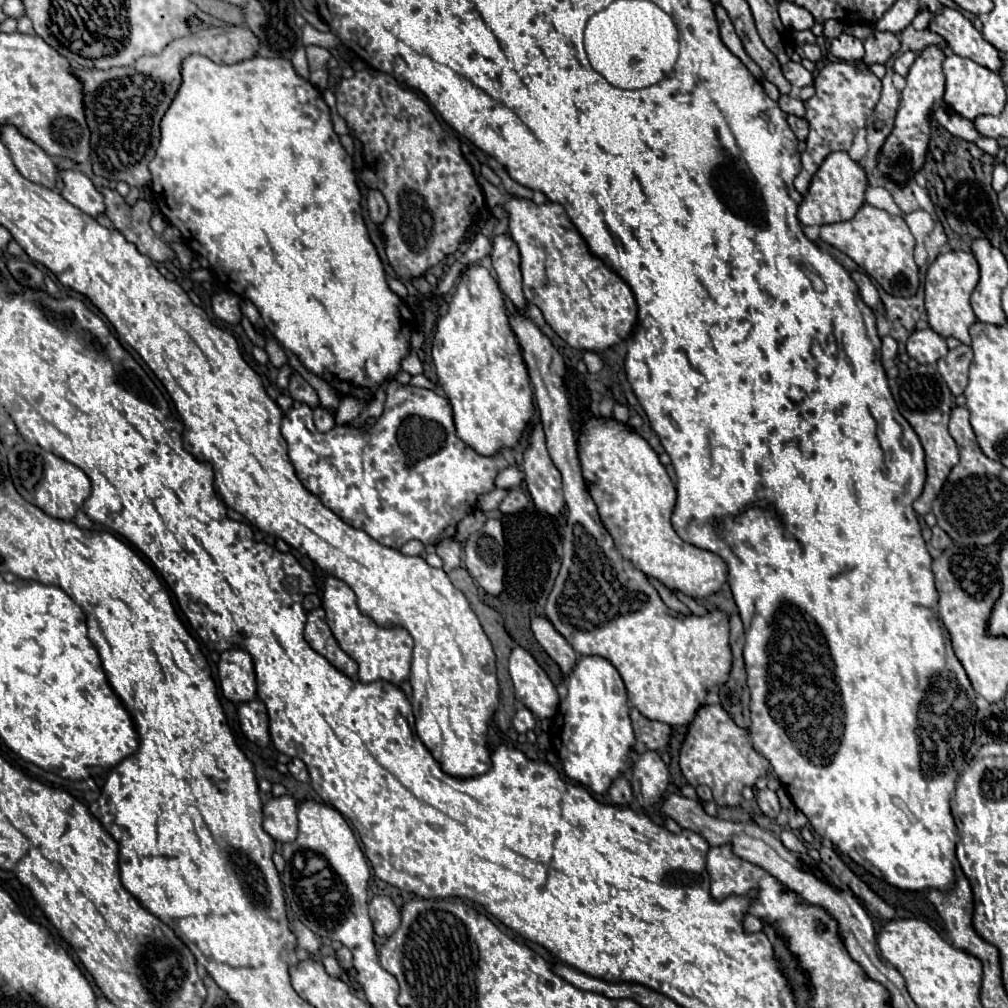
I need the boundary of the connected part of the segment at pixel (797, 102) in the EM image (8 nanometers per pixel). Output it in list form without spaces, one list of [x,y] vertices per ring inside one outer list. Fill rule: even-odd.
[[[781,95],[779,97],[779,109],[787,115],[797,115],[797,117],[805,117],[805,105],[801,99],[795,99],[795,97],[789,97],[789,95]]]

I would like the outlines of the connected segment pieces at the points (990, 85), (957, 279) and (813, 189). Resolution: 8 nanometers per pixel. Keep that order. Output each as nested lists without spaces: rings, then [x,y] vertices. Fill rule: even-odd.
[[[949,55],[943,61],[943,73],[947,77],[945,103],[953,107],[955,113],[959,113],[961,117],[973,121],[979,115],[999,115],[1005,109],[1005,85],[999,73],[993,73],[979,63],[959,55]]]
[[[965,251],[941,253],[929,265],[925,277],[925,307],[929,315],[929,327],[935,333],[939,333],[941,337],[957,337],[965,345],[971,343],[969,329],[977,321],[977,317],[969,305],[969,297],[977,287],[977,277],[979,277],[979,265],[973,253],[965,253]]]
[[[845,151],[831,153],[815,173],[809,187],[809,195],[803,199],[797,217],[803,225],[827,225],[827,223],[849,221],[863,207],[865,189],[867,189],[867,175],[861,169],[861,165],[853,161]]]

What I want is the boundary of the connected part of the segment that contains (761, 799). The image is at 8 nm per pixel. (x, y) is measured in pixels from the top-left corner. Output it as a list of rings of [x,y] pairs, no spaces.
[[[771,789],[757,791],[755,799],[757,799],[757,805],[759,805],[759,809],[761,809],[761,811],[763,811],[767,817],[775,819],[775,817],[779,815],[779,811],[781,811],[781,805],[779,805],[779,799],[777,799],[777,795],[775,795]]]

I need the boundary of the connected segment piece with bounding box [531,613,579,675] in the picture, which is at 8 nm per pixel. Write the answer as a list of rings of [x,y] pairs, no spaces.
[[[545,613],[531,617],[531,631],[539,645],[547,651],[547,655],[561,667],[567,675],[577,663],[577,651],[567,643],[567,639],[553,627],[553,623],[545,617]]]

